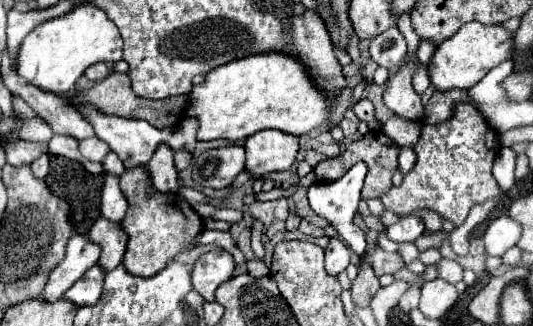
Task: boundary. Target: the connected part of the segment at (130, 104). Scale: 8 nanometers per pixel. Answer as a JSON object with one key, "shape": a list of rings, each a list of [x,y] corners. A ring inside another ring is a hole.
{"shape":[[[111,72],[105,80],[97,82],[93,88],[87,90],[75,90],[71,92],[71,98],[75,100],[75,104],[89,104],[95,110],[107,114],[107,116],[121,116],[121,118],[139,118],[139,120],[147,120],[151,126],[155,128],[167,128],[167,126],[175,126],[179,124],[179,120],[183,118],[183,108],[187,98],[179,96],[179,98],[167,98],[167,100],[149,100],[149,98],[139,98],[133,90],[131,90],[131,82],[127,74],[119,74],[119,72]]]}

